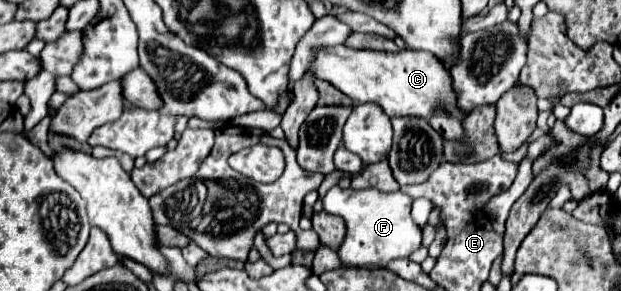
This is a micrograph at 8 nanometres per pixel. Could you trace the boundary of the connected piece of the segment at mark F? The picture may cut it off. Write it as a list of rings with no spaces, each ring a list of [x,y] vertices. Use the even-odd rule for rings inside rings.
[[[330,188],[324,196],[324,210],[328,214],[338,214],[346,222],[346,236],[338,248],[340,262],[346,268],[366,268],[372,264],[378,268],[386,268],[388,262],[396,258],[408,258],[414,250],[418,250],[422,246],[422,230],[410,216],[410,204],[412,198],[402,194],[400,190],[380,192],[374,188]]]

